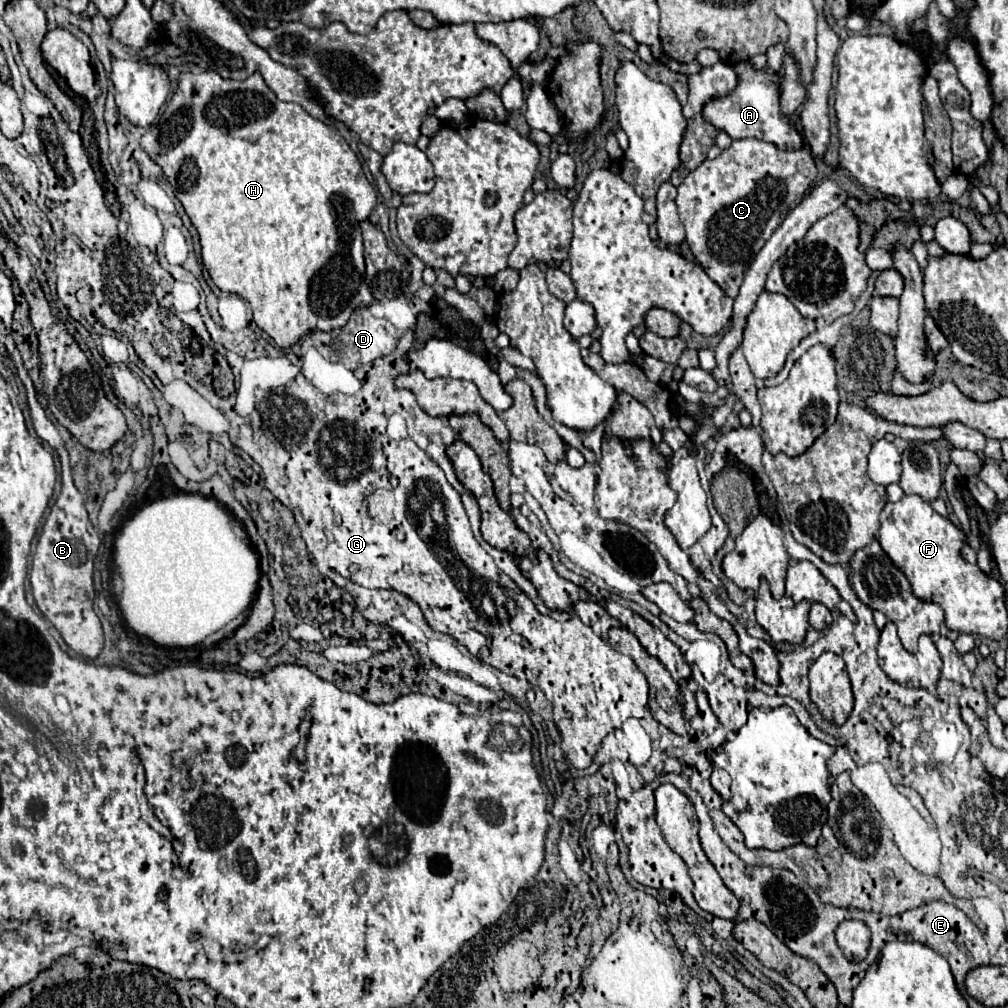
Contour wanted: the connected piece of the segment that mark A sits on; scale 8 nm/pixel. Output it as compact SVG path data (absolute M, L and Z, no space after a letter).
M738 62L734 68L736 72L740 72L740 84L726 98L710 100L704 106L704 118L710 124L714 124L718 130L724 130L726 134L730 134L732 138L758 138L758 140L776 144L782 150L800 148L802 138L796 132L796 128L792 128L786 122L778 104L778 88L780 88L778 74L754 70L748 62Z

